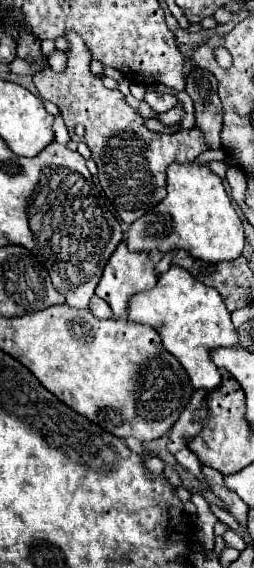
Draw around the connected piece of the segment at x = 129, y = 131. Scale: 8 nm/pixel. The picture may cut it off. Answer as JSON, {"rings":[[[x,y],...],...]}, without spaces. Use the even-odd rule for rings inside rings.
{"rings":[[[68,33],[70,41],[68,67],[64,73],[40,71],[34,75],[34,85],[40,91],[42,99],[52,101],[64,119],[64,125],[70,131],[72,141],[82,141],[90,147],[92,159],[98,165],[98,181],[106,197],[116,207],[124,223],[140,219],[148,209],[156,207],[166,197],[166,167],[170,163],[190,163],[202,151],[206,151],[206,141],[198,127],[182,129],[174,135],[154,133],[146,127],[144,119],[130,107],[124,95],[118,89],[106,89],[102,79],[90,71],[90,51],[86,49],[80,35]],[[82,123],[86,135],[78,137],[74,127]]]}

